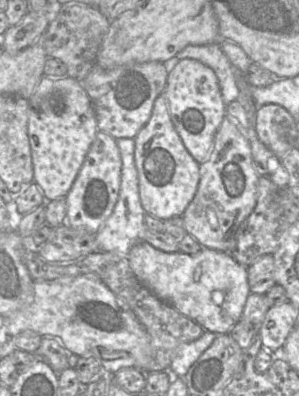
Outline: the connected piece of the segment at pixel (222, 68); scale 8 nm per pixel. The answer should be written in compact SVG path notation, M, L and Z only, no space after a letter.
M218 42L206 45L189 45L175 58L195 59L210 67L217 76L222 99L226 105L237 100L239 89L236 85L234 67L221 50Z

